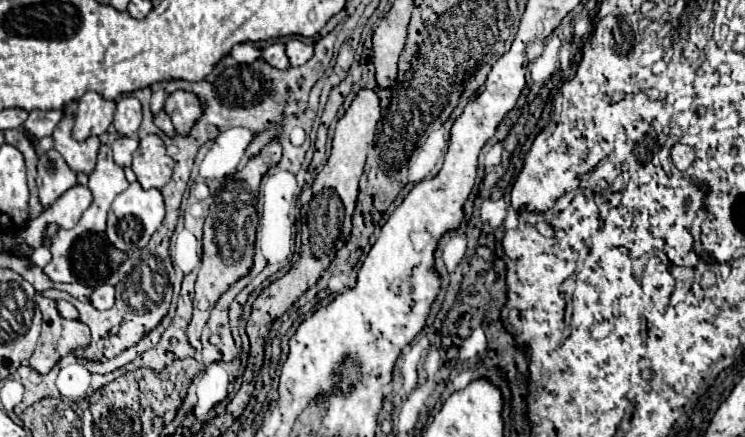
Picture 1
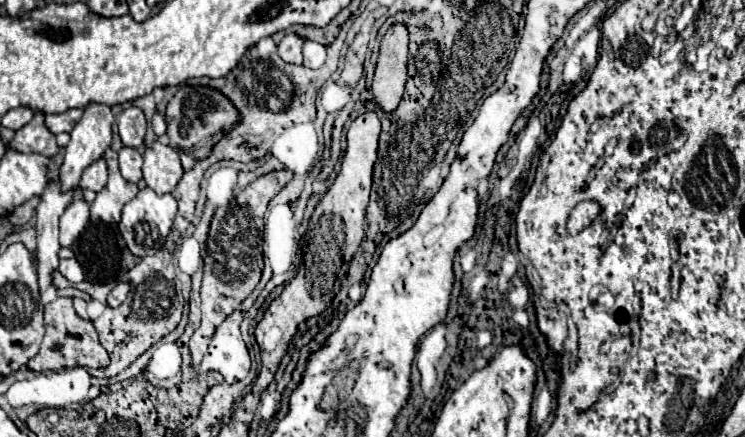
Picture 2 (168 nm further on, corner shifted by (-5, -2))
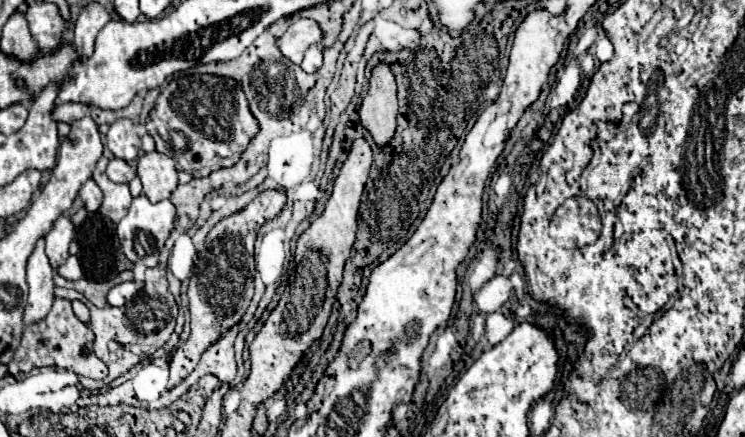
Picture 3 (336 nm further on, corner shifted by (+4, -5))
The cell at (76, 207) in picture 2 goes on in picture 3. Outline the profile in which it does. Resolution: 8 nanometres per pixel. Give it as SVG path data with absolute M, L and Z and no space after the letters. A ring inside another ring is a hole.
M62 215L54 223L52 231L44 237L46 255L48 255L50 265L52 265L54 271L68 259L68 255L70 255L68 253L68 245L72 241L72 235L74 235L74 225L72 225L72 221L66 215Z

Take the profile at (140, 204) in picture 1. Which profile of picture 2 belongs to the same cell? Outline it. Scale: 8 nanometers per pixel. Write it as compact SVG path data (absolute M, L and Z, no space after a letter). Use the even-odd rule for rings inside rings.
M151 188L139 190L139 194L123 206L123 214L121 214L121 222L119 222L119 232L121 232L127 248L135 256L155 254L163 246L163 242L171 230L175 212L177 212L177 202L171 194L157 196Z

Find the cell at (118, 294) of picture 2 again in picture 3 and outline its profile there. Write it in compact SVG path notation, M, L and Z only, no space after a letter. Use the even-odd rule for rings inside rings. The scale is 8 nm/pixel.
M138 281L120 283L118 287L114 287L114 289L108 293L108 303L114 305L114 307L122 307L122 305L128 303L142 287L144 287L144 283L138 283Z

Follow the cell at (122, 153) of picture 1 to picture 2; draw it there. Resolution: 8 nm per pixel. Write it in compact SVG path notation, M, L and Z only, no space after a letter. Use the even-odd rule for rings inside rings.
M123 146L119 150L119 168L125 180L129 182L139 182L141 180L141 166L143 166L143 156L137 148Z

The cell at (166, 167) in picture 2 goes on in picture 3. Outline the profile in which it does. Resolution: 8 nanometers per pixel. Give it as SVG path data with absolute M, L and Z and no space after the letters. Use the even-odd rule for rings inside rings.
M158 151L146 153L138 159L138 177L144 185L144 195L152 201L164 201L178 187L178 171L172 157Z

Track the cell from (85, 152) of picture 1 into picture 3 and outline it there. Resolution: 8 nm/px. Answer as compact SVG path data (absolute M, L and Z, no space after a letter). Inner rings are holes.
M88 179L88 181L82 185L80 197L82 197L82 201L84 201L84 205L86 205L86 209L88 209L90 213L92 213L92 211L98 211L98 207L102 205L102 199L104 199L104 195L102 195L100 187L94 183L94 179Z

